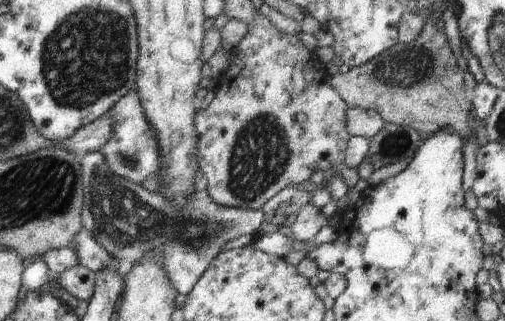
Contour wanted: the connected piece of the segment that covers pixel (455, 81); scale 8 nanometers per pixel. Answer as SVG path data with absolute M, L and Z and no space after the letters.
M429 17L424 19L421 34L413 42L406 45L397 42L365 64L341 70L328 80L347 106L376 110L386 123L411 127L428 136L443 127L453 129L462 140L471 134L469 128L471 118L469 111L473 114L471 95L467 93L461 70L444 31L439 31L435 27L435 21Z

